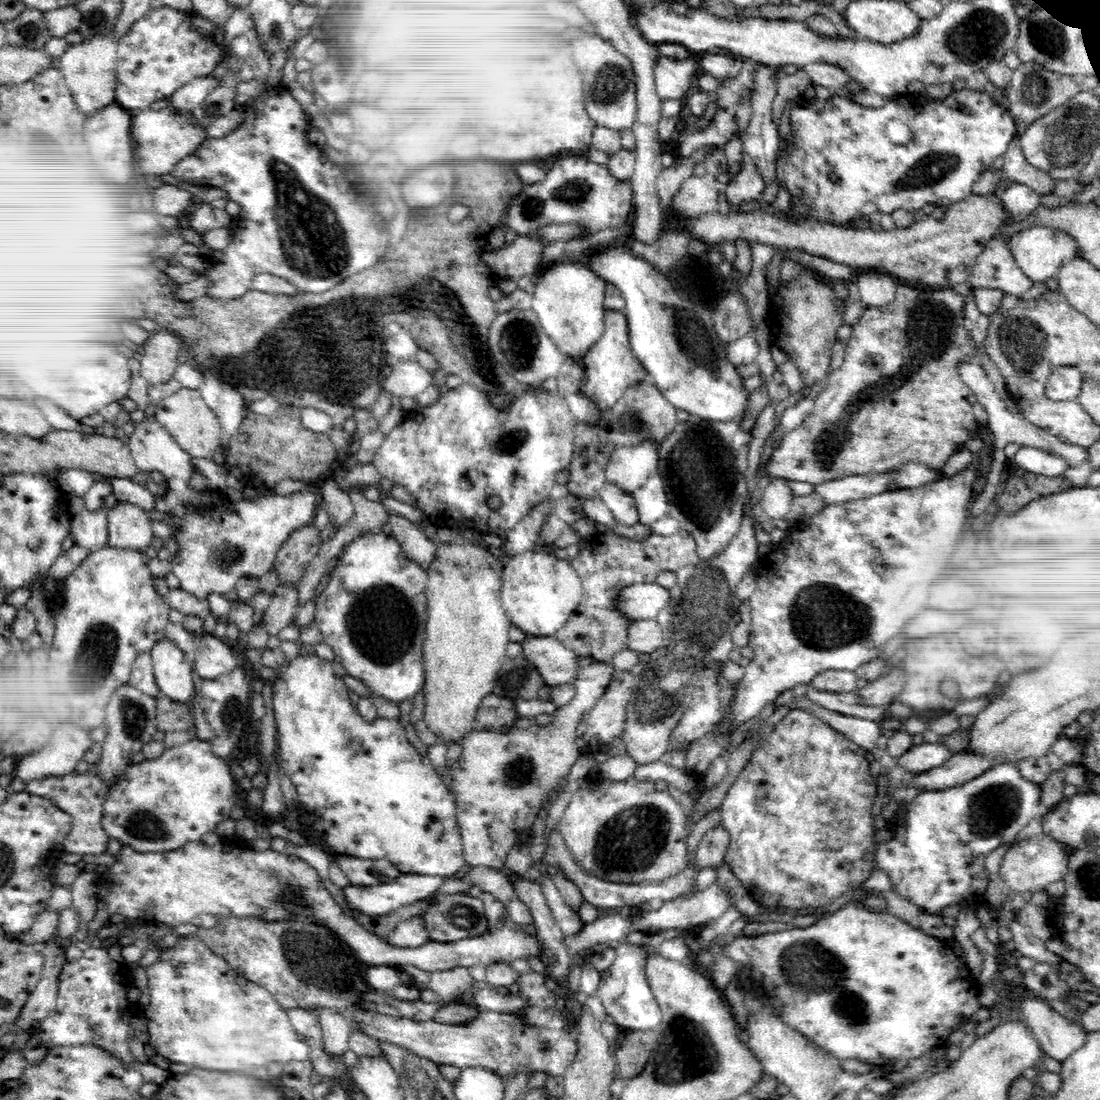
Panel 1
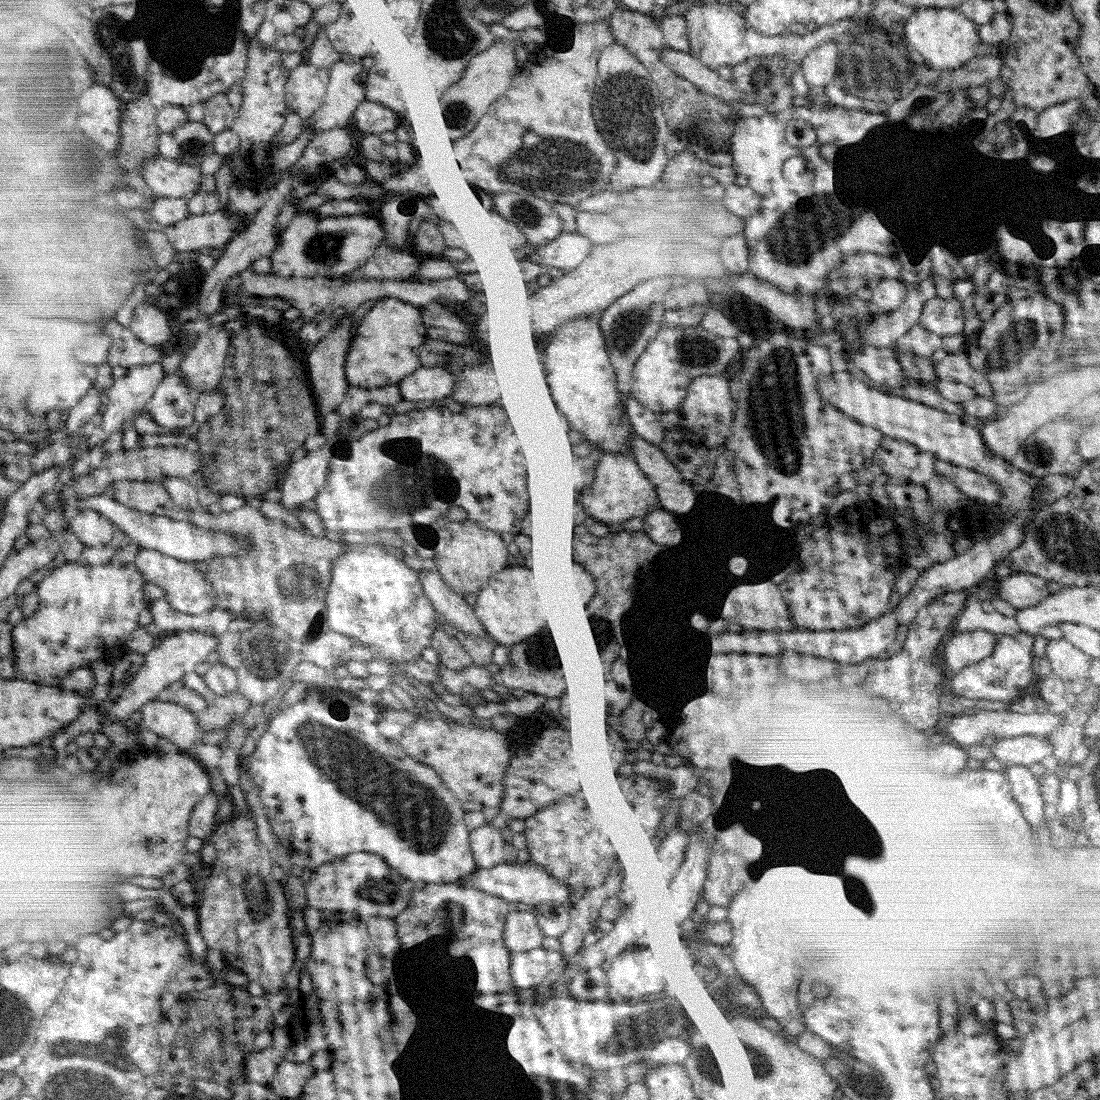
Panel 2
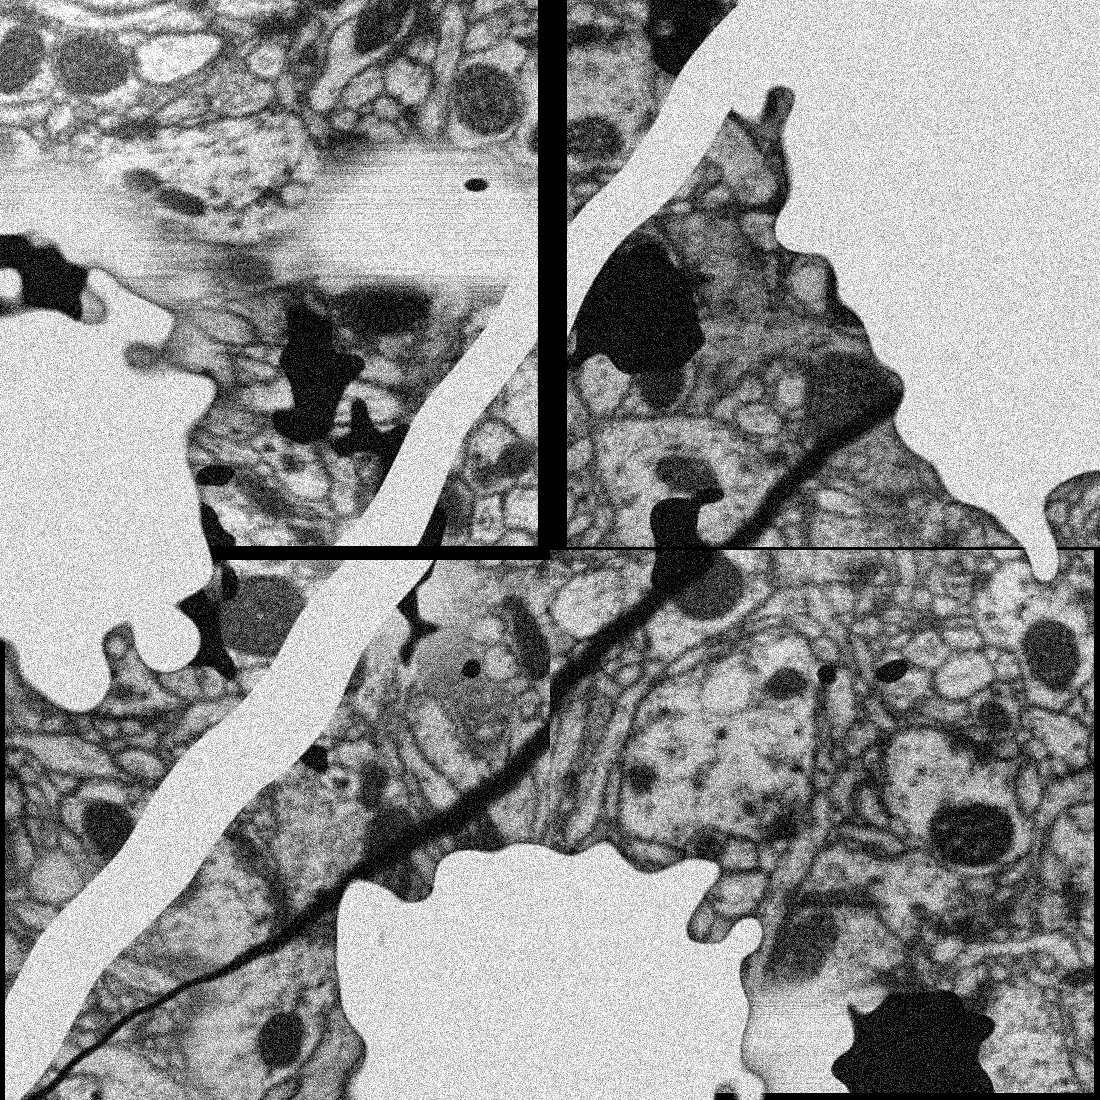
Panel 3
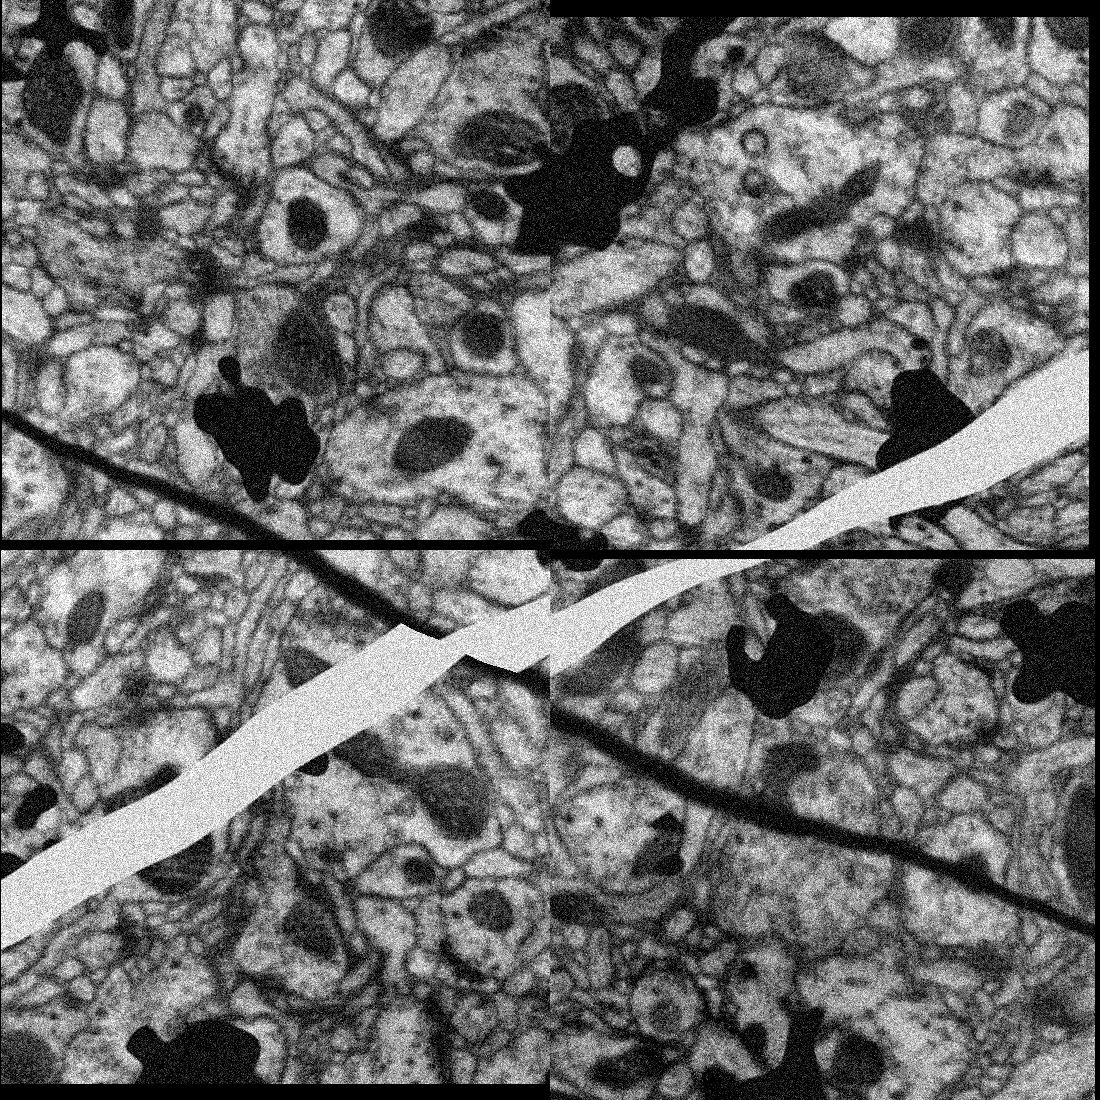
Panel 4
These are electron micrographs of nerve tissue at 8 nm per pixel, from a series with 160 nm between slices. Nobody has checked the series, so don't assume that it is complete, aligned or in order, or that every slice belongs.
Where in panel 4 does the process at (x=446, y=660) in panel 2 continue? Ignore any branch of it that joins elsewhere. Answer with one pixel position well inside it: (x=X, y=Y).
(x=512, y=692)

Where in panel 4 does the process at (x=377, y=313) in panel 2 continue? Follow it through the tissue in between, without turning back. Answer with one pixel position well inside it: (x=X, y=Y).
(x=392, y=323)

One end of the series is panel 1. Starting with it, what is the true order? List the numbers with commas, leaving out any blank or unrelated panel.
1, 3, 4, 2

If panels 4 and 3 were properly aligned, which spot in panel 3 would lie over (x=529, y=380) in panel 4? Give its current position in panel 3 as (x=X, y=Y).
(x=623, y=426)

